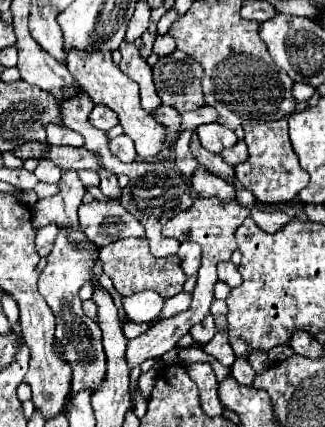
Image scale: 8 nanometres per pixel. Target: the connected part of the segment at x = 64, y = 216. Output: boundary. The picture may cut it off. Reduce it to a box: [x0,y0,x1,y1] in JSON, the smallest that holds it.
[33,170,87,246]

